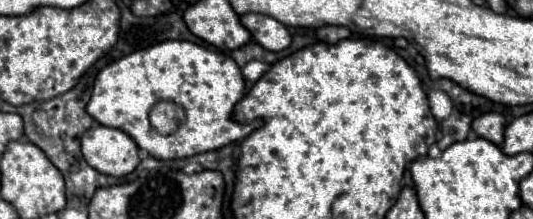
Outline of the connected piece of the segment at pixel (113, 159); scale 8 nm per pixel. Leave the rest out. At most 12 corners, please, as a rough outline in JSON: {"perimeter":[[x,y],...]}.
{"perimeter":[[94,125],[82,137],[86,163],[112,177],[138,165],[138,145]]}

